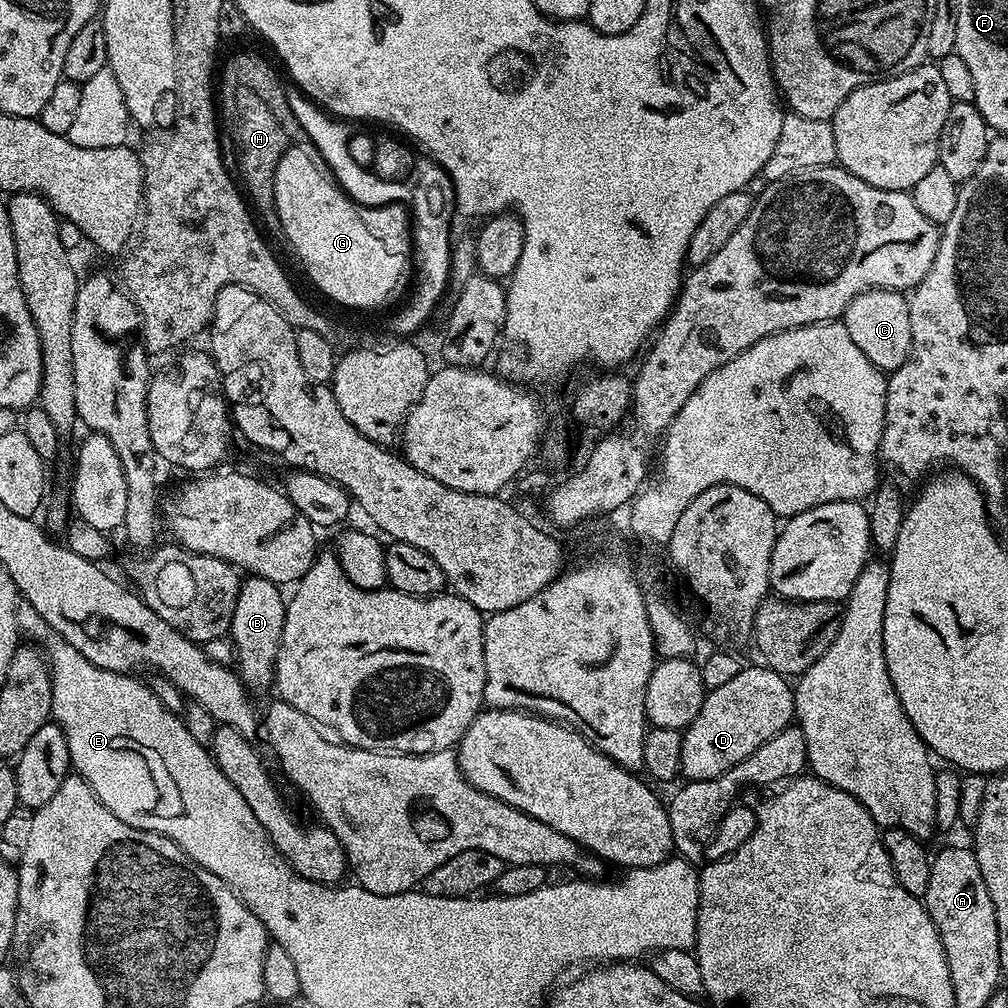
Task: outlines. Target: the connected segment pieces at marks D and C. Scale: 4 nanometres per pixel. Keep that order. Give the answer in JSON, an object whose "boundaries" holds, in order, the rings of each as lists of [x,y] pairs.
{"boundaries":[[[[767,666],[741,667],[730,682],[708,692],[697,717],[683,729],[680,770],[685,781],[720,776],[738,766],[758,746],[793,723],[796,714],[794,688],[779,672]]],[[[871,288],[859,292],[845,310],[842,323],[858,350],[862,350],[862,354],[866,354],[866,358],[870,358],[870,362],[874,362],[874,366],[881,372],[891,374],[902,366],[902,362],[906,362],[912,339],[910,310],[905,293],[894,292],[891,288]]]]}

